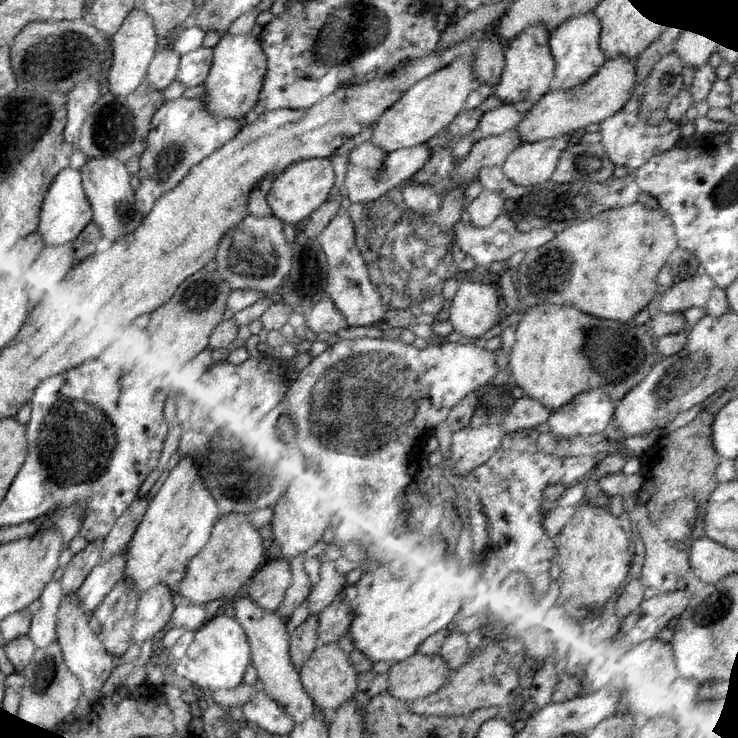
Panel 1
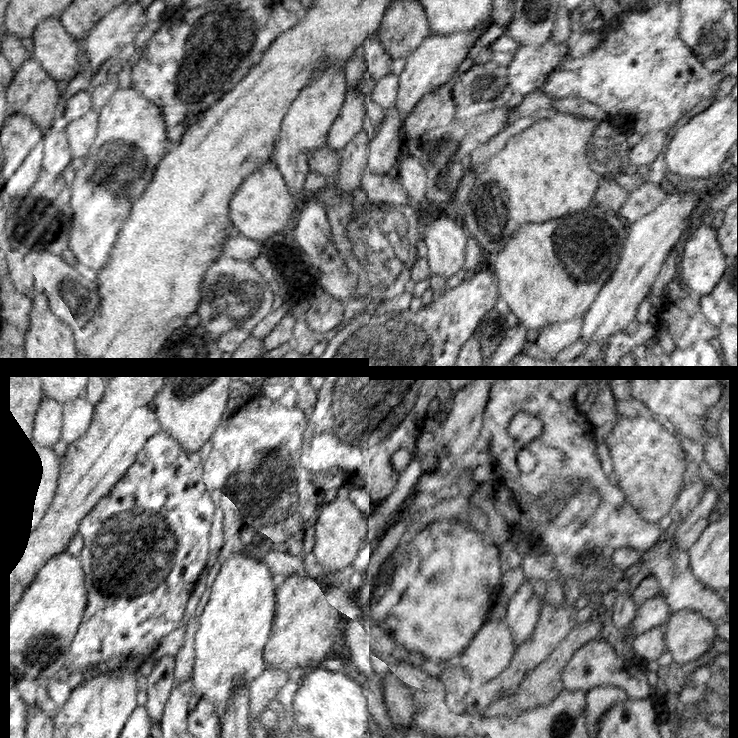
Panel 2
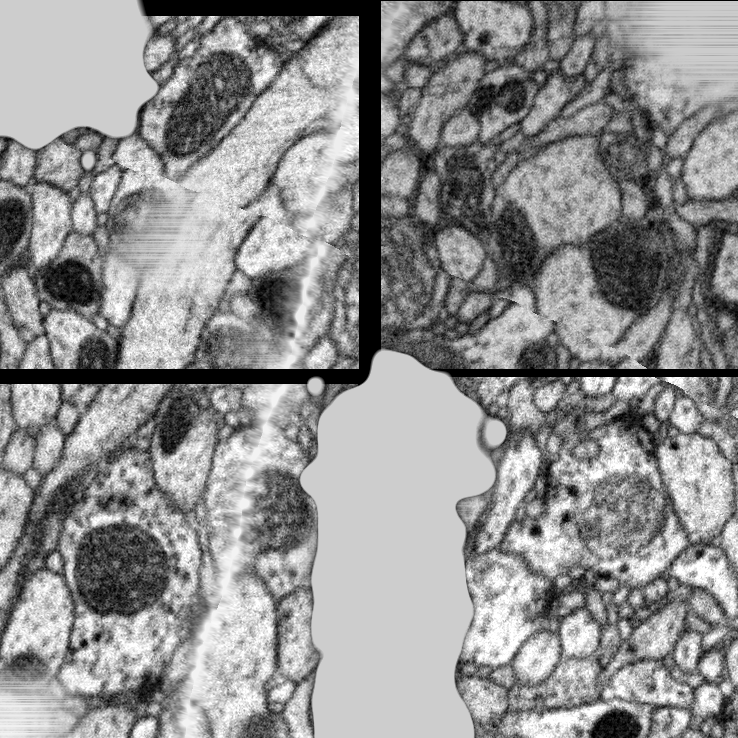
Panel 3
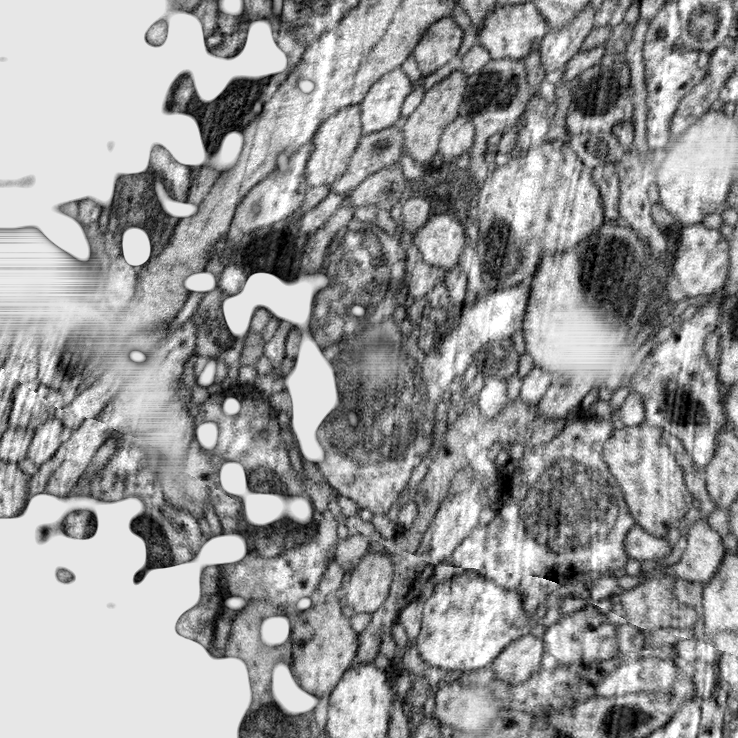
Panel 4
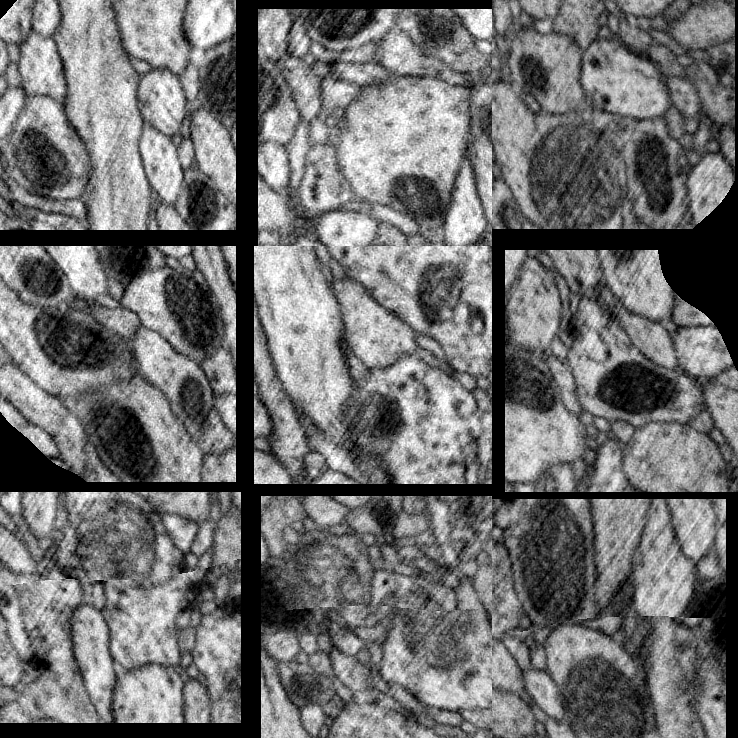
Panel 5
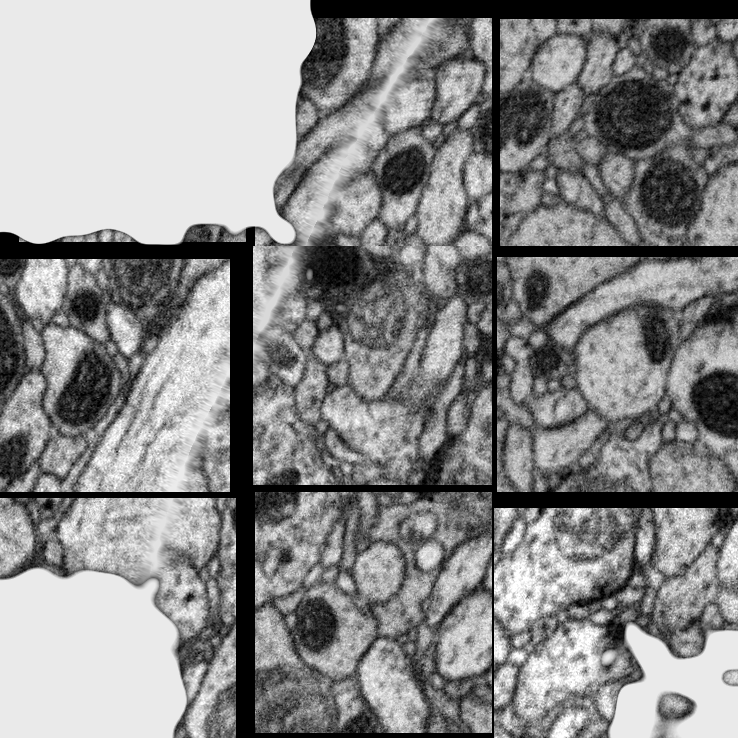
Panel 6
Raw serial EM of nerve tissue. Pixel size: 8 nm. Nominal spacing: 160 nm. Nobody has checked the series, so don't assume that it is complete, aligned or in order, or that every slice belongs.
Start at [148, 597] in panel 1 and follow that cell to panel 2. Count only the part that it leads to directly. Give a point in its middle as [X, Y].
[235, 724]

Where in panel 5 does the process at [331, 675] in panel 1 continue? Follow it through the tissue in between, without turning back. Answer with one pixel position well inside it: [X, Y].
[702, 26]

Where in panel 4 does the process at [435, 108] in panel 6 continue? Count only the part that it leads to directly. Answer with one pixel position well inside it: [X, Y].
[441, 43]

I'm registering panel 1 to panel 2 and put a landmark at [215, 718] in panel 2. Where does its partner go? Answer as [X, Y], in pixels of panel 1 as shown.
[117, 638]

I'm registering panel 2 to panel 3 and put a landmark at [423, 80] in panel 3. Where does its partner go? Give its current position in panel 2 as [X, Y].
[398, 74]

